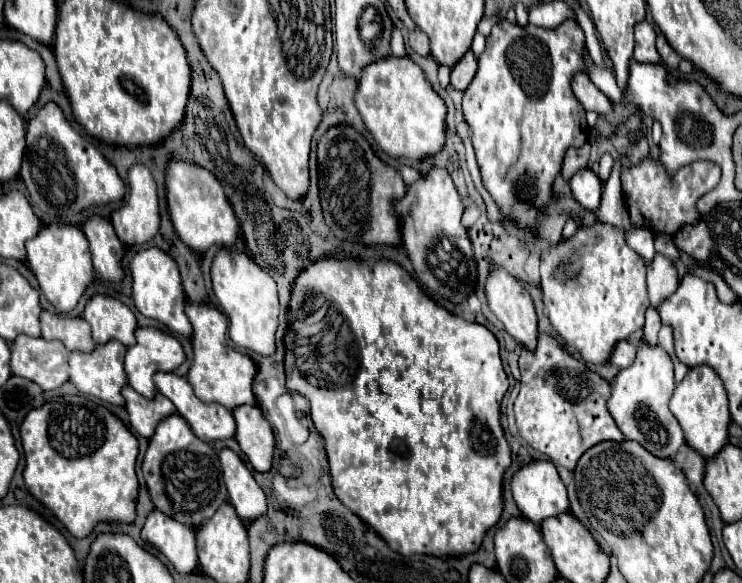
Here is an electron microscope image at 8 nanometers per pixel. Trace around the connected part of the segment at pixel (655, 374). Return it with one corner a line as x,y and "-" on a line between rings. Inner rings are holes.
641,341
633,365
621,369
619,375
613,379
611,397
607,401
607,409
627,441
637,441
649,453
669,459
685,443
681,425
677,423
677,419
673,419
673,413
667,407
673,389
675,389
675,373
673,373
673,361
667,355
667,351
663,351
657,345
651,347
649,343

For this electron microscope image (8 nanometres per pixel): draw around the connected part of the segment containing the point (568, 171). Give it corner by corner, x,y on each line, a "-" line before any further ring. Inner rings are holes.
583,145
581,149
569,149
565,153
565,161
563,161
563,169
561,169
561,175
565,181
569,181
579,169
585,169
587,163
589,163
589,149
591,145

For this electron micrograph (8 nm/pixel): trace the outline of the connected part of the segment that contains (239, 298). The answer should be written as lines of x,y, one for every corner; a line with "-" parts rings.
221,249
211,265
211,281
215,297
229,319
229,337
235,345
251,349
259,355
273,355
275,329
279,315
275,281
245,251

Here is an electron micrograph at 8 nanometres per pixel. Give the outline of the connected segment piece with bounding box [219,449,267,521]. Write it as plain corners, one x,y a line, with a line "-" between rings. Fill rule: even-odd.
221,449
219,461
223,467
225,485
229,491
229,501
237,509
237,515
245,521
257,519
261,513
267,511
265,493
253,479
251,471
239,459
239,455
231,449

